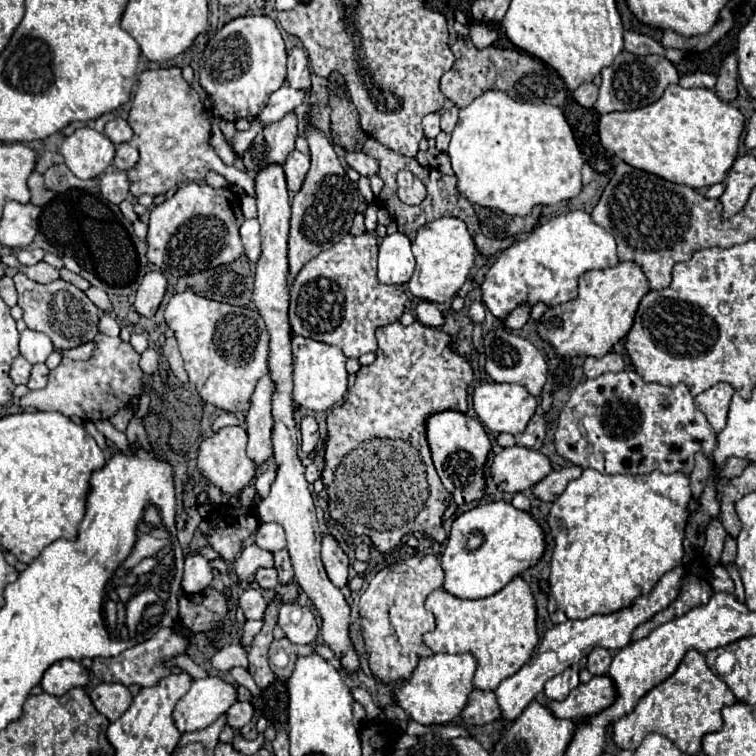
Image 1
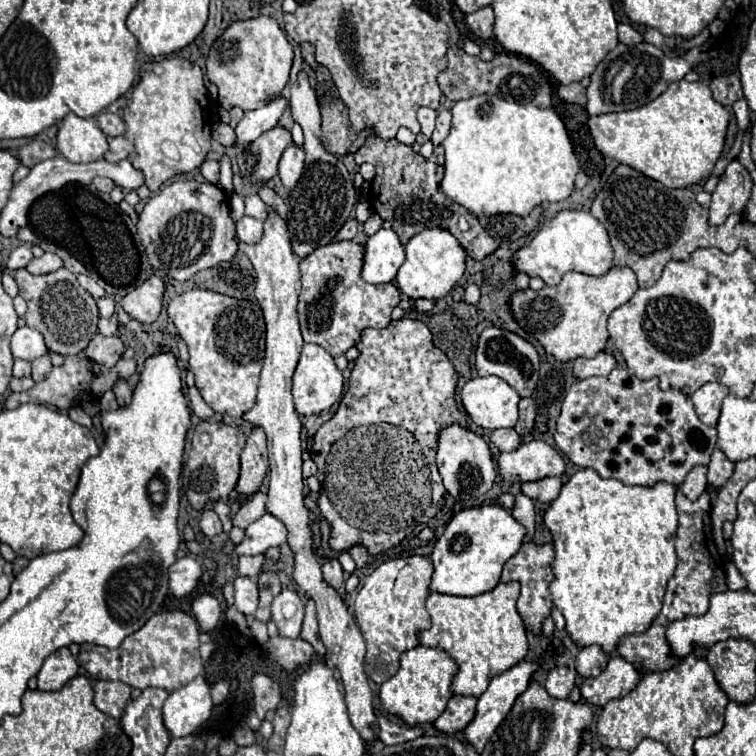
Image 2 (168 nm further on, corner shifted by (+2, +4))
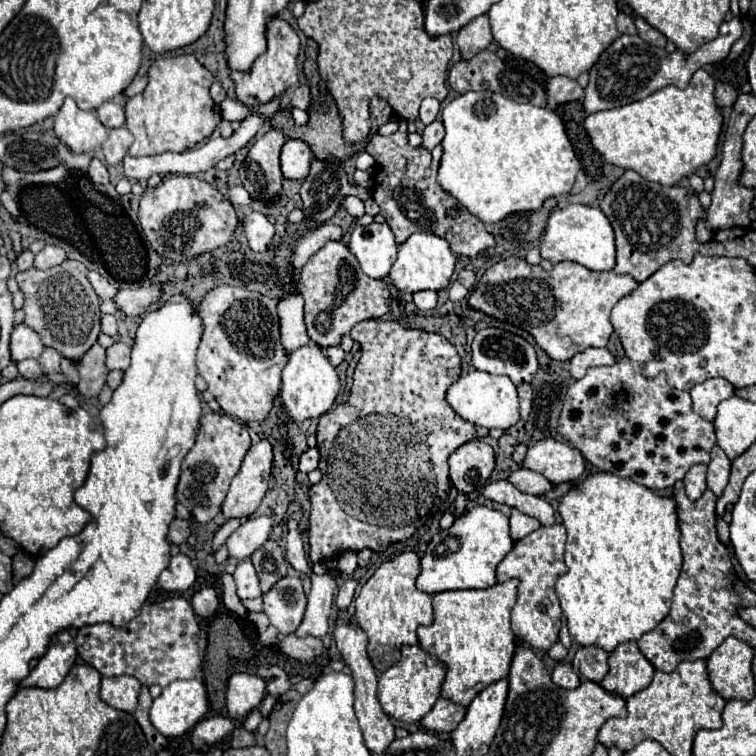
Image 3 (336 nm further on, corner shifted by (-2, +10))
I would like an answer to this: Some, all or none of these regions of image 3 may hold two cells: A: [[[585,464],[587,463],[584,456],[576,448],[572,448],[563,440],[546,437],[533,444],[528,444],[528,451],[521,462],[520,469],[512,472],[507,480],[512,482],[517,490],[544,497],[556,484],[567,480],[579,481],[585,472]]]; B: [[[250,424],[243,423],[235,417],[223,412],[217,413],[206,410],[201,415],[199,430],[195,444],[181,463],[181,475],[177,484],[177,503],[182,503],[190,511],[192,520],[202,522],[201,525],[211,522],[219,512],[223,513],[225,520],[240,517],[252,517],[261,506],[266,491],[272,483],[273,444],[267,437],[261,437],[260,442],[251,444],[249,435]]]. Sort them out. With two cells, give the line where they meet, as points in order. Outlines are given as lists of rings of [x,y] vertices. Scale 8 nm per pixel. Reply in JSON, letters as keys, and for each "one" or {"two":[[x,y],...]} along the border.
{"A":{"two":[[521,467],[538,471],[554,485]]},"B":{"two":[[251,444],[243,455],[240,467],[229,484],[225,498],[221,503],[221,511]]}}

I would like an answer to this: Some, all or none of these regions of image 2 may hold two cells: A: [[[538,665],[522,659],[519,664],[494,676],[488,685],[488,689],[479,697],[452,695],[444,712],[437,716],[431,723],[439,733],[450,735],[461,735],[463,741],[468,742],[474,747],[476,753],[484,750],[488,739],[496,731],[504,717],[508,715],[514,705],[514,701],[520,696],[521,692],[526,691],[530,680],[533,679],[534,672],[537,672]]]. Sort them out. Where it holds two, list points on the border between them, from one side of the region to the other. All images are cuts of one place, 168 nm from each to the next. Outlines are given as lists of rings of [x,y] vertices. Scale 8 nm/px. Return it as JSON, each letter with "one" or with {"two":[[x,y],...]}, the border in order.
{"A":{"two":[[477,697],[475,713],[463,728],[461,735]]}}

